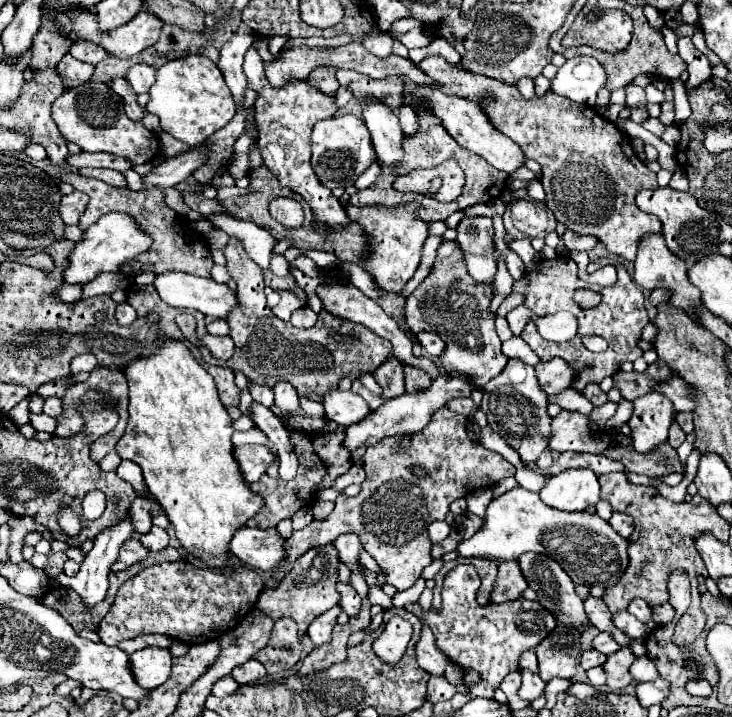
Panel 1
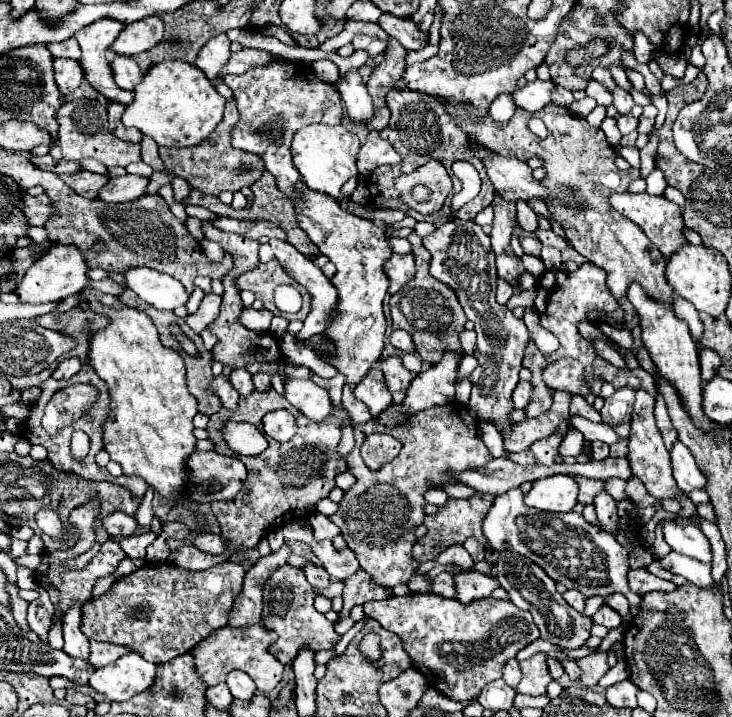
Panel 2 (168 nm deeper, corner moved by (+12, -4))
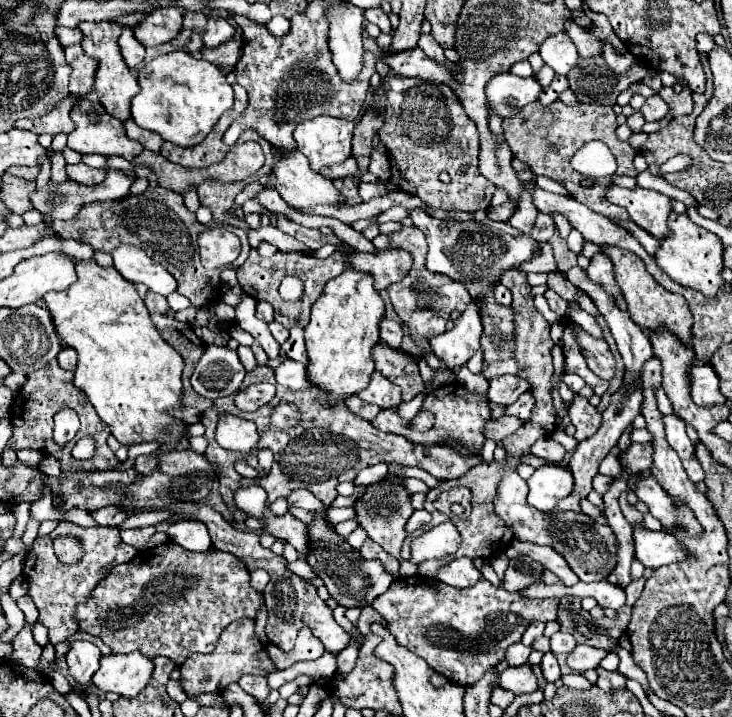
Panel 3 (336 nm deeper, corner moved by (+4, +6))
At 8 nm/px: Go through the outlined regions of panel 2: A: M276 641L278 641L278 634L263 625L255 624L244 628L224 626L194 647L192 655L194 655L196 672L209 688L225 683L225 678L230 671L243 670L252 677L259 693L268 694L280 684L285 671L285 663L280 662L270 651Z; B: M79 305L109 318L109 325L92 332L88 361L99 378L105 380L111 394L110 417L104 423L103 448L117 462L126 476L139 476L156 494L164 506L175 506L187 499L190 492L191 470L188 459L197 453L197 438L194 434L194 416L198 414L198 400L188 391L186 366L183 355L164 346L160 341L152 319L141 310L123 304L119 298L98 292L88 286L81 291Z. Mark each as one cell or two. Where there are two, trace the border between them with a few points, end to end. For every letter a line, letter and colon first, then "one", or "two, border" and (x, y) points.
A: one
B: one

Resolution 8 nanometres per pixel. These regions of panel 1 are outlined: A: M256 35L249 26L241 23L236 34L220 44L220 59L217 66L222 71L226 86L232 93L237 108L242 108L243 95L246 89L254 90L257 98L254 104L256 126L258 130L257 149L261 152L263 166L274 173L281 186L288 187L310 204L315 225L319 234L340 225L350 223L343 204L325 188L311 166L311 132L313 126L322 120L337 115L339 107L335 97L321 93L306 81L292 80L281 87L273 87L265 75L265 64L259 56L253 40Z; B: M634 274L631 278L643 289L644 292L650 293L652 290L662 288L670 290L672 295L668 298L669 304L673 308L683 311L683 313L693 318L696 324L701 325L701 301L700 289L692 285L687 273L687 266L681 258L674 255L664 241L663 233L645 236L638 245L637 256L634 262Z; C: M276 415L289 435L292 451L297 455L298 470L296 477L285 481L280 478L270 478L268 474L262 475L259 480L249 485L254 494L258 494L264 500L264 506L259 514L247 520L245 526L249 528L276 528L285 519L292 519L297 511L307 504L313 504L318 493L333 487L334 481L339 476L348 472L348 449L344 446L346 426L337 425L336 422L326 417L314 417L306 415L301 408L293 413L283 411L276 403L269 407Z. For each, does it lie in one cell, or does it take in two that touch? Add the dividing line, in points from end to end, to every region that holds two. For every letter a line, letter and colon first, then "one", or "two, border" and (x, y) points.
A: two, border (253, 45), (243, 55), (242, 62), (242, 71), (249, 88)
B: one
C: one

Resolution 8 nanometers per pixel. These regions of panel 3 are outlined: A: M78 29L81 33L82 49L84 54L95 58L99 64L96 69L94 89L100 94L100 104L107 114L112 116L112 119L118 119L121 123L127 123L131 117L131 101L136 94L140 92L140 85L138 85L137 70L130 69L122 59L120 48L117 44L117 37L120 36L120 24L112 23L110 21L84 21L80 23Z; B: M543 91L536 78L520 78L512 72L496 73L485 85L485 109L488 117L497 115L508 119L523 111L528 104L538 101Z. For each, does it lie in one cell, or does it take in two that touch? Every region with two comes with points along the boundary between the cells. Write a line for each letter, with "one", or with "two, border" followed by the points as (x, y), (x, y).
A: one
B: one

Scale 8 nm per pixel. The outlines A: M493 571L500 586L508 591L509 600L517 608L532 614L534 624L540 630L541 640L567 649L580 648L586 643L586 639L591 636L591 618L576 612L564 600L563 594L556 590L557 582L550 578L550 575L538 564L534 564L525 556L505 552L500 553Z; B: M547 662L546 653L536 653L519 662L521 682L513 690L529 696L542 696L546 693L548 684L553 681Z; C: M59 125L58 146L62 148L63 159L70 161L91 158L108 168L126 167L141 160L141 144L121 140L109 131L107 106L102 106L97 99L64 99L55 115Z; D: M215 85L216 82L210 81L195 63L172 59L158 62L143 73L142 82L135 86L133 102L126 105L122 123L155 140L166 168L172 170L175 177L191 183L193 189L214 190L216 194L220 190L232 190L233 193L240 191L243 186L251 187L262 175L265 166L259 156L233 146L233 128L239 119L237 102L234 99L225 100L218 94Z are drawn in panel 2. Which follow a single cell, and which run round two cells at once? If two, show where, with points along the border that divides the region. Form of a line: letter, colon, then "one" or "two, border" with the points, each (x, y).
A: one
B: one
C: one
D: two, border (226, 100), (220, 121), (198, 144), (184, 148), (160, 147)

